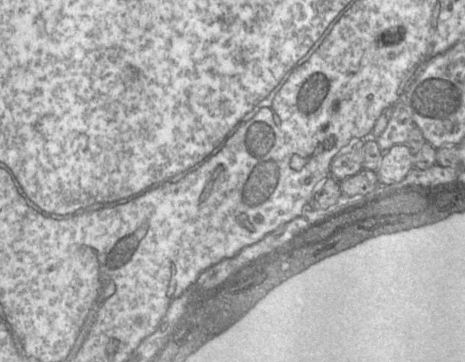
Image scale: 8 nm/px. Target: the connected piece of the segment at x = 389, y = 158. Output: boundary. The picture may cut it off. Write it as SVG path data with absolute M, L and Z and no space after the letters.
M406 144L392 146L385 151L378 170L378 182L393 184L401 181L414 167L413 152Z

